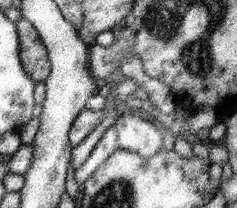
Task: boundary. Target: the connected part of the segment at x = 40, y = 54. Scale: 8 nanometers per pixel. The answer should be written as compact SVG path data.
M23 17L16 21L16 30L20 36L20 55L25 71L36 82L44 82L52 73L53 64L40 31Z

